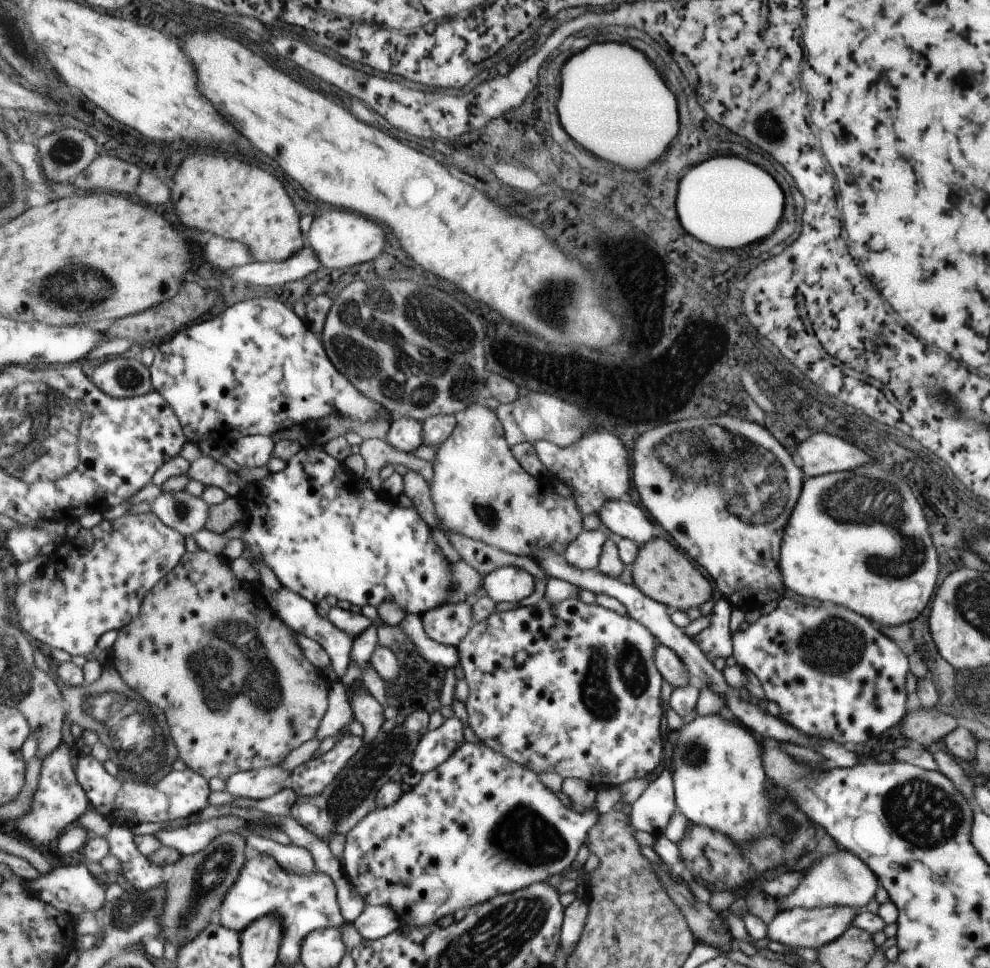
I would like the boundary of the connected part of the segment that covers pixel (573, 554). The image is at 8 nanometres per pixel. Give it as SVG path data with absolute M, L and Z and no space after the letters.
M599 529L585 531L568 547L564 554L570 566L578 570L594 570L601 560L601 552L608 537Z

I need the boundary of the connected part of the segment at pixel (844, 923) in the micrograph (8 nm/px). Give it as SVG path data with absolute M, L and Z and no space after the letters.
M826 906L825 908L806 909L794 907L779 910L774 920L766 925L767 938L780 942L790 948L822 948L829 945L853 926L854 918L858 916L858 908L850 906Z

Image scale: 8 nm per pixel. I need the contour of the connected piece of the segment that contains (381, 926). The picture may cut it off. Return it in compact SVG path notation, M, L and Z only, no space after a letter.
M365 905L364 910L354 921L356 930L360 932L363 939L378 940L403 925L396 912L390 906Z

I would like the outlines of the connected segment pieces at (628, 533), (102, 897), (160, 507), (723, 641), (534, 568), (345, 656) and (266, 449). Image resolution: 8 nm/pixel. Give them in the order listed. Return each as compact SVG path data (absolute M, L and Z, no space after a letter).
M628 498L606 502L598 516L613 536L630 539L640 546L654 538L655 526L640 505L632 503Z
M82 860L77 865L60 864L52 867L50 872L40 874L38 880L25 881L24 886L42 900L75 916L84 914L86 911L98 912L100 908L105 908L108 900L108 890L104 888L104 884L100 884L100 880L88 870L86 863Z
M163 491L154 502L151 502L152 512L158 514L168 526L182 532L186 536L195 536L206 530L210 522L212 504L201 496L194 496L188 491Z
M724 597L716 602L710 617L710 626L692 639L702 650L706 658L728 658L733 654L733 642L730 632L730 614L733 605Z
M446 532L445 534L456 552L460 554L461 560L468 562L478 574L482 574L482 577L497 568L512 565L529 571L534 578L549 579L533 557L520 557L502 552L498 548L484 544L484 542L472 540L466 534L454 534L454 532Z
M282 588L282 590L278 590L278 592L272 592L270 590L270 603L269 605L272 607L274 604L274 610L276 610L277 616L280 616L284 622L288 623L294 630L298 633L305 634L314 640L322 643L322 646L328 650L328 654L332 656L332 660L334 660L334 670L337 674L337 678L340 682L344 676L347 676L347 670L350 665L351 659L351 650L352 650L352 636L348 636L346 632L340 630L334 622L332 622L329 618L324 618L318 610L318 606L312 602L312 600L308 600L308 598L304 598L302 594L298 594L298 592L294 592L294 590L290 590L290 588Z
M252 435L237 440L228 454L242 467L266 467L276 454L277 440L268 435Z

